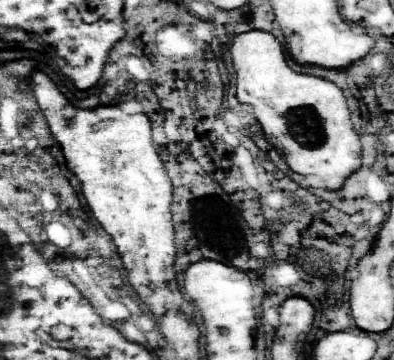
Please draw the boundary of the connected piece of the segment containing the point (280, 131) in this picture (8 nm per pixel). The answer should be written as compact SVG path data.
M250 30L250 32L236 34L230 44L230 56L236 68L238 102L252 106L254 116L258 118L266 140L286 158L288 166L302 176L308 176L308 174L320 176L324 180L324 188L328 190L342 188L344 180L362 166L362 160L360 160L362 146L360 146L358 134L352 128L350 110L346 106L346 98L342 90L330 80L294 72L284 58L280 42L270 32Z

